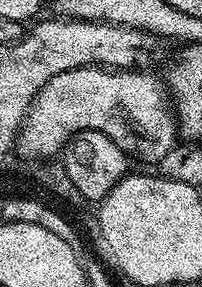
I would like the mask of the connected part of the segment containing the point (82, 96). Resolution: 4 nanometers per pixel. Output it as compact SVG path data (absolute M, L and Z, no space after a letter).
M80 66L67 72L59 72L47 80L41 91L35 96L33 114L28 114L25 134L21 134L21 150L25 154L49 154L49 150L57 150L61 142L69 143L79 132L94 130L103 132L115 144L121 146L122 152L130 159L138 158L141 162L160 164L163 156L171 152L171 148L179 141L177 115L164 81L144 69L119 70L99 66Z

